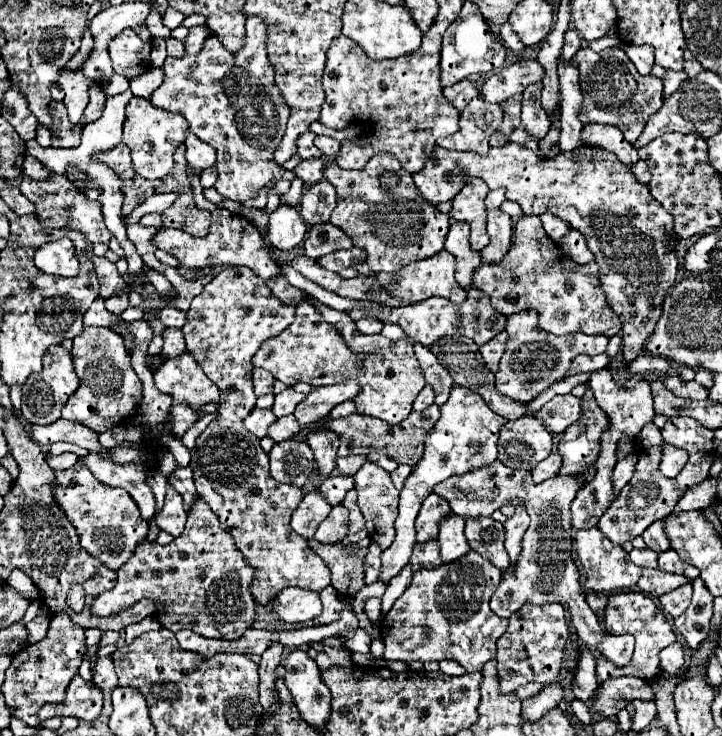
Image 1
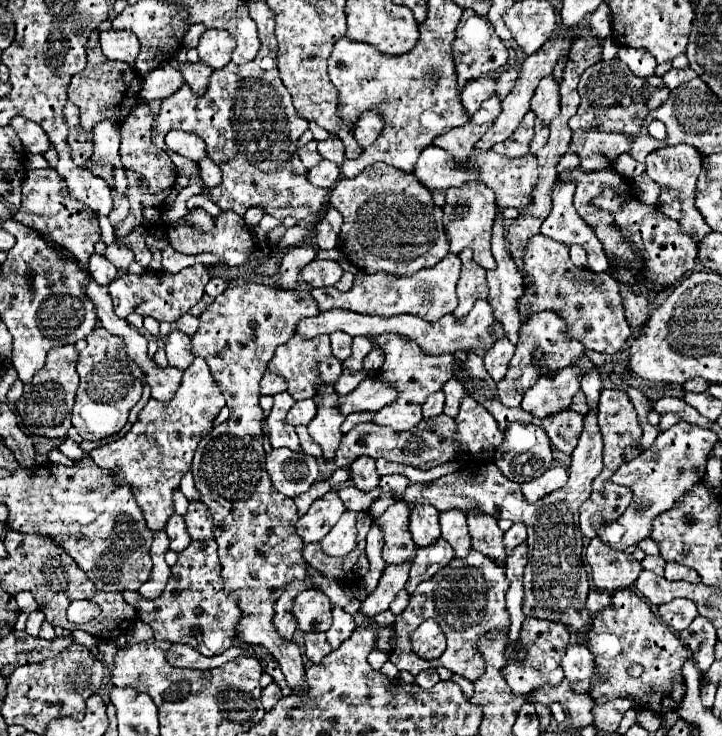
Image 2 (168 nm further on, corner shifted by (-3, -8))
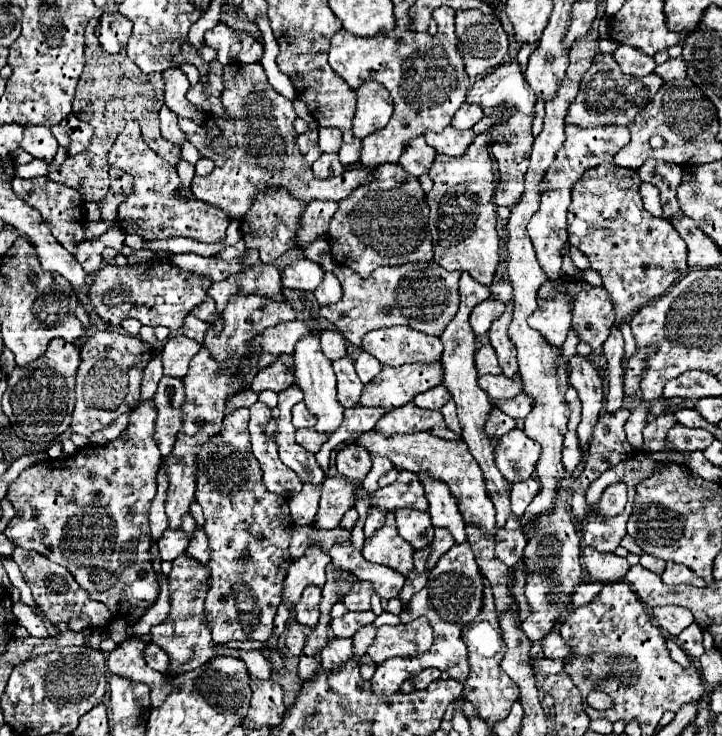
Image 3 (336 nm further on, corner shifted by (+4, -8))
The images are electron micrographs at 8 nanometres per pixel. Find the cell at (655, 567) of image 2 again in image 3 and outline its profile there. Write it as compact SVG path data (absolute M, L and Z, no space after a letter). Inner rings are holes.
M642 555L640 557L640 565L644 567L644 569L648 569L648 571L652 571L652 573L664 573L664 567L666 567L666 561L662 561L662 559L656 559L656 557L652 557L652 555Z

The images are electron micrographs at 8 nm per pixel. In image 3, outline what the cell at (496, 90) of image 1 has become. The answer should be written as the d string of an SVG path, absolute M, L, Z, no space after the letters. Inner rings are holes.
M464 103L458 111L456 117L452 117L452 127L454 129L470 129L474 123L478 123L484 117L482 109L472 103Z

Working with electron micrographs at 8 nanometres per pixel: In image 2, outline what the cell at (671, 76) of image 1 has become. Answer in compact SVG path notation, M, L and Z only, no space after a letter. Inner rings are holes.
M671 69L671 71L667 71L665 75L663 75L663 81L665 81L665 85L669 87L669 89L675 89L675 87L679 87L681 83L687 83L687 81L691 81L691 79L695 79L697 75L693 73L693 69Z

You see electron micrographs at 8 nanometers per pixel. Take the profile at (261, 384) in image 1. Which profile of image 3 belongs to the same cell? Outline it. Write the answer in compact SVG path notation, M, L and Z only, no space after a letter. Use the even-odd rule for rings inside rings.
M274 363L274 365L262 369L262 371L254 377L252 389L254 389L256 393L260 393L260 391L264 391L264 389L270 389L270 391L280 393L280 391L284 391L284 389L286 389L288 385L292 385L292 383L294 383L292 371L290 371L284 363Z

